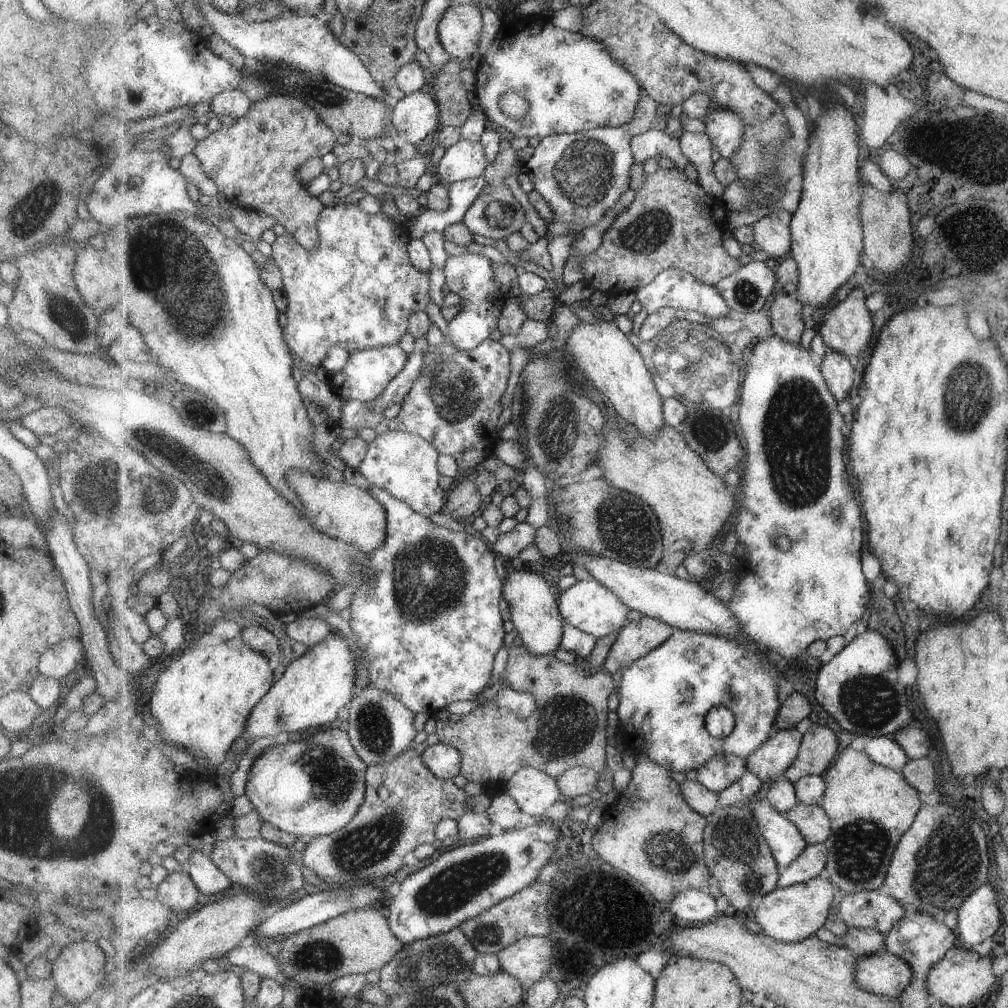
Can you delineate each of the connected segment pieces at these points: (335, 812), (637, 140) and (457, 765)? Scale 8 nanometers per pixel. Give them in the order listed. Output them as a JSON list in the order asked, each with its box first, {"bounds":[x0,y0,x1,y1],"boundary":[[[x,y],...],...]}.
[{"bounds":[246,728,369,839],"boundary":[[[322,728],[299,742],[267,747],[249,772],[246,796],[264,821],[300,839],[333,834],[354,820],[366,800],[369,766],[355,750],[347,732]]]},{"bounds":[631,126,673,164],"boundary":[[[655,126],[649,132],[645,132],[645,134],[633,136],[631,148],[634,152],[636,163],[645,164],[651,158],[657,158],[657,160],[660,158],[669,159],[669,148],[673,144],[671,142],[673,138],[669,135]]]},{"bounds":[422,742,461,780],"boundary":[[[439,742],[427,747],[422,756],[427,766],[431,768],[431,772],[438,778],[451,780],[461,774],[461,752],[453,746]]]}]

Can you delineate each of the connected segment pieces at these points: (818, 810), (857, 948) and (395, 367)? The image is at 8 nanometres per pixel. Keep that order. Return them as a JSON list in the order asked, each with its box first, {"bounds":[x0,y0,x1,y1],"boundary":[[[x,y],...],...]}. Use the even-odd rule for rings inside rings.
[{"bounds":[784,802,831,845],"boundary":[[[798,802],[784,813],[799,828],[808,845],[825,843],[831,837],[831,818],[821,805]]]},{"bounds":[841,927,914,1000],"boundary":[[[849,927],[841,937],[843,947],[847,947],[859,956],[855,968],[857,968],[857,981],[859,988],[865,989],[871,994],[885,996],[893,1000],[899,999],[903,992],[910,987],[914,980],[914,970],[901,957],[888,953],[885,949],[885,935],[875,929],[862,927]]]},{"bounds":[333,345,410,402],"boundary":[[[397,345],[371,348],[350,354],[349,364],[347,364],[342,378],[333,382],[333,388],[341,399],[353,398],[360,402],[371,402],[371,400],[379,398],[390,387],[391,382],[406,368],[410,360],[410,354]]]}]

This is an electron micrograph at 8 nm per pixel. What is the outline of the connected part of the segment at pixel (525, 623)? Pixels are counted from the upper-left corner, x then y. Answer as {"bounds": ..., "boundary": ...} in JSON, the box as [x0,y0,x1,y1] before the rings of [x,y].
{"bounds":[502,567,566,656],"boundary":[[[518,567],[506,576],[502,594],[508,603],[514,628],[525,648],[535,656],[551,656],[555,649],[562,648],[566,622],[559,612],[558,596],[549,586],[549,582],[530,570],[519,570]]]}

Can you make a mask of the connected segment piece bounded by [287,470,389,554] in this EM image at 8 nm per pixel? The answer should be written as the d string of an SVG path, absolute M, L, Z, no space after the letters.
M295 470L287 476L291 486L299 492L307 508L307 519L318 532L327 537L343 540L347 544L359 546L363 552L370 554L387 540L389 534L389 516L385 506L382 506L368 490L363 490L345 480L319 478L307 470Z

